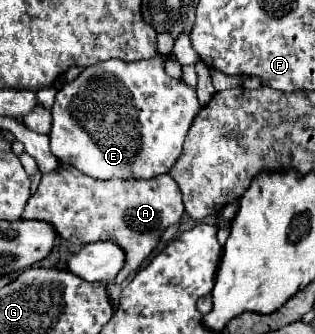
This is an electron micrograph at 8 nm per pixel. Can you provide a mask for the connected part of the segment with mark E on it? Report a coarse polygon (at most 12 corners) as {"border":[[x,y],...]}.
{"border":[[165,55],[65,83],[53,155],[95,179],[169,173],[199,113]]}

